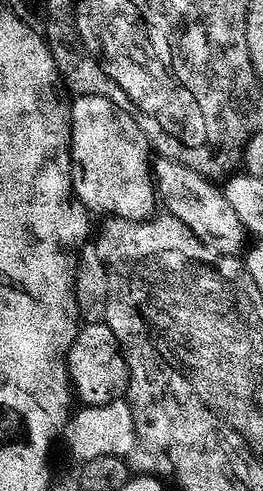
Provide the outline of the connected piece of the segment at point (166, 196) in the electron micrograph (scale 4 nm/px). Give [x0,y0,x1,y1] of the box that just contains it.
[154,157,246,255]

